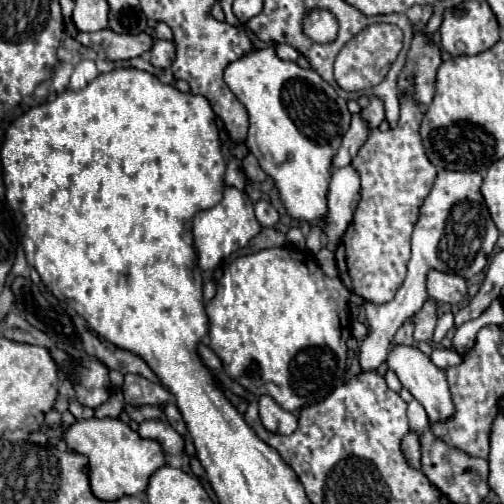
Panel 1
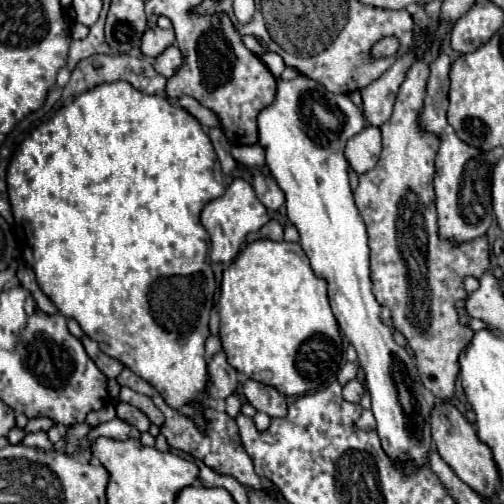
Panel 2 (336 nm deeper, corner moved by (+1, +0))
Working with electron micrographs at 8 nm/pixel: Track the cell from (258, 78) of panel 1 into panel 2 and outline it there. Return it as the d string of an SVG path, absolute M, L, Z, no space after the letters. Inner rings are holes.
M298 75L292 81L280 79L276 99L260 111L258 143L266 151L266 165L272 177L286 195L288 219L300 233L300 245L316 277L328 283L332 313L358 353L384 451L392 459L414 459L416 465L422 465L428 451L434 449L428 423L430 405L422 395L414 359L404 347L394 343L390 329L380 321L380 305L372 295L370 283L366 227L348 185L344 147L364 127L362 111L348 95L328 93L314 79Z

